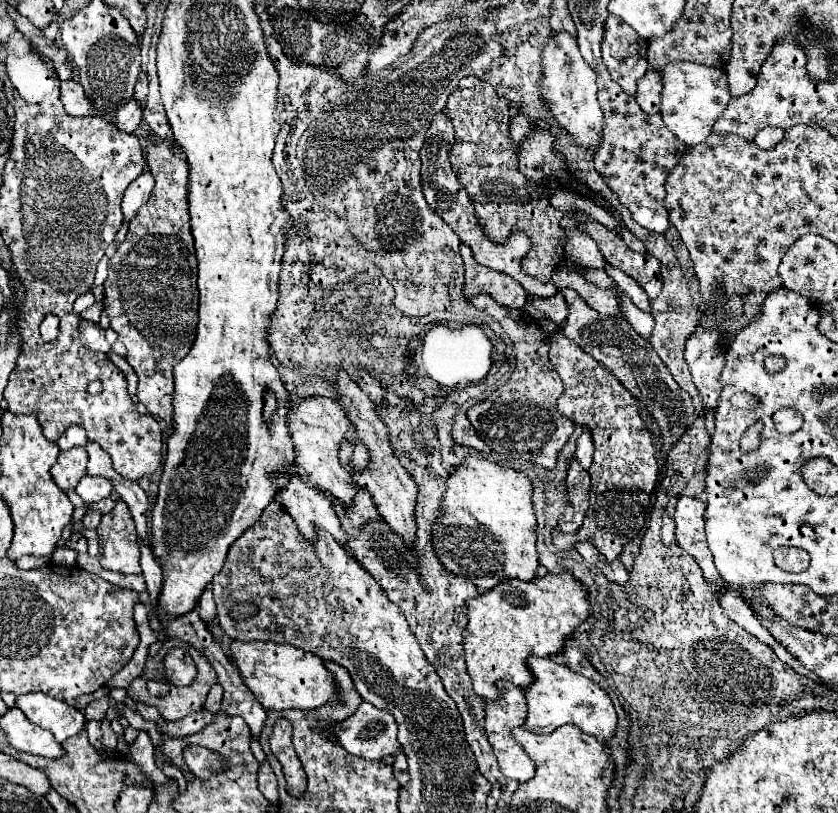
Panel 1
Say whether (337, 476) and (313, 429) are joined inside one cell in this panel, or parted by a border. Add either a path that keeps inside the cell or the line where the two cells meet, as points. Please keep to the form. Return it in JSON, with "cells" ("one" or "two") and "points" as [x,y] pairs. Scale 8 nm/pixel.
{"cells":"one","points":[[324,452]]}

